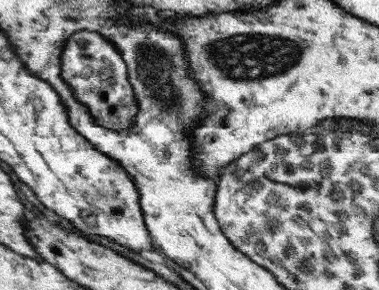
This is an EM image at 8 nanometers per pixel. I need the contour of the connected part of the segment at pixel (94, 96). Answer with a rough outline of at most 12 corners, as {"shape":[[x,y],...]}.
{"shape":[[77,31],[64,79],[101,127],[136,123],[128,63],[100,32]]}

